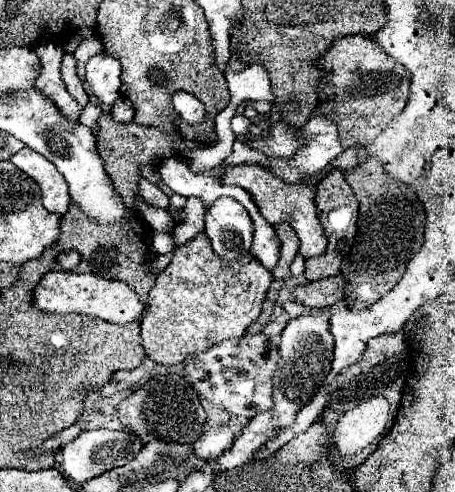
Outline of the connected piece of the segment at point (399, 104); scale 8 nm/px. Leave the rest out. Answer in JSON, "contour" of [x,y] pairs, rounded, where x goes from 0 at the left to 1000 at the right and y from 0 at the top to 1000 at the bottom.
{"contour":[[[756,73],[752,81],[734,81],[695,134],[703,142],[703,167],[695,175],[699,228],[734,244],[756,305],[818,293],[897,207],[901,150],[884,130],[857,122],[809,73]]]}

